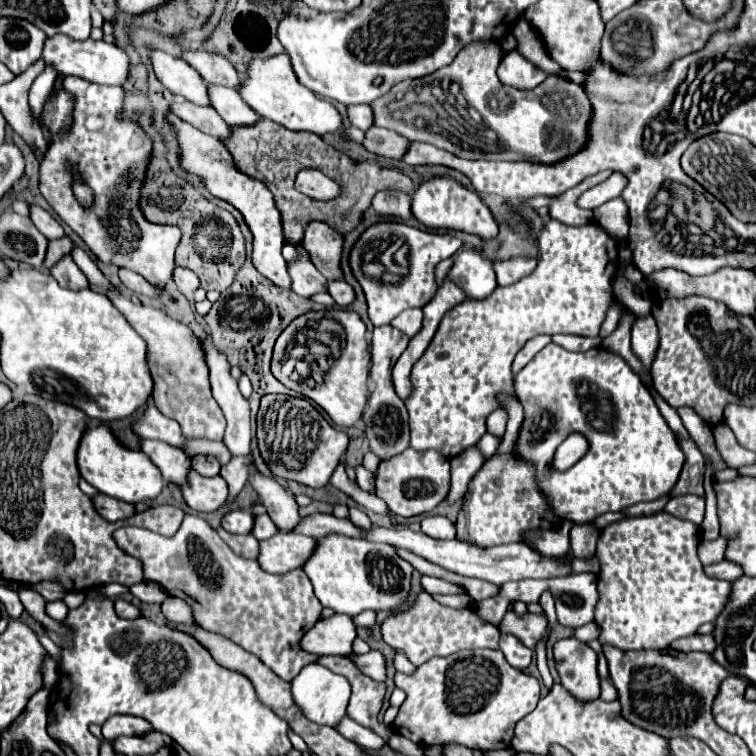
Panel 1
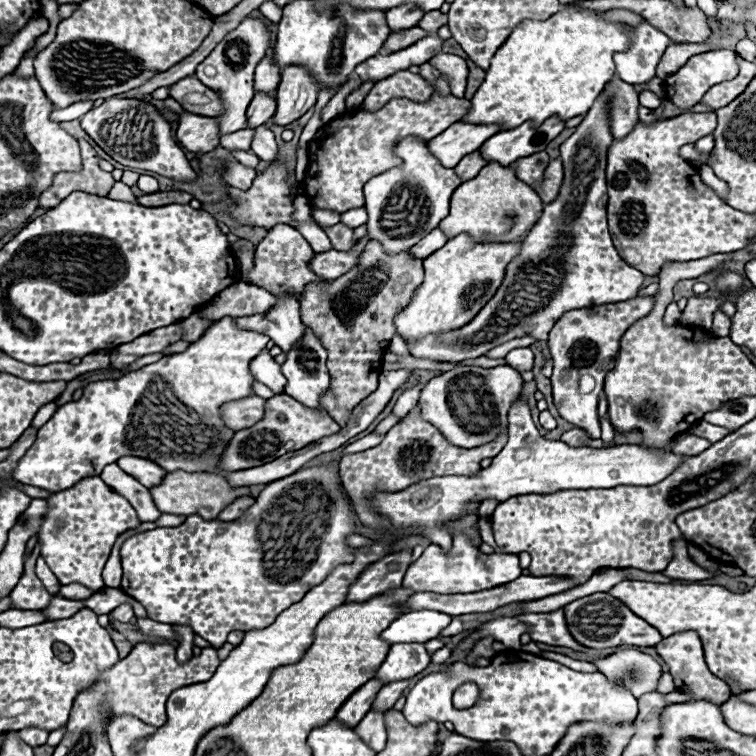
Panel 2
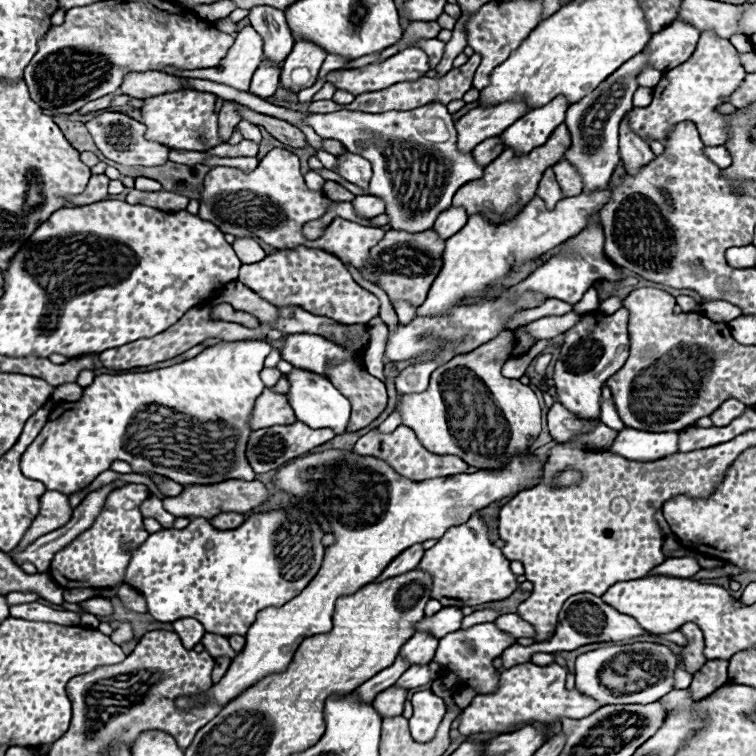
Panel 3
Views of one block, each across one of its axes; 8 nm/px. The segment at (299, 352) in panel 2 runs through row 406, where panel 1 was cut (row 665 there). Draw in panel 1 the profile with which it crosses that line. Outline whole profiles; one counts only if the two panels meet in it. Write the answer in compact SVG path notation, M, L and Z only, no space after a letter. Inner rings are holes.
M310 664L300 670L300 674L292 680L292 694L294 702L300 706L302 714L316 724L326 724L326 726L338 726L340 720L346 716L346 706L350 698L350 684L344 676L334 674L326 666L320 664Z

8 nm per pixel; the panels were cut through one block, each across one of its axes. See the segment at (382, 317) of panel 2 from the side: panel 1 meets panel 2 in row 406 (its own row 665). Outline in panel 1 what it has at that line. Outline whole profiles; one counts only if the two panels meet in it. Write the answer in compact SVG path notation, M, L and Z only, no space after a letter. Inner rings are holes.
M322 656L318 660L322 666L330 668L336 674L342 674L348 678L352 686L352 696L348 704L348 716L356 720L358 724L372 728L376 734L380 734L384 740L392 734L392 728L386 728L386 724L378 722L378 712L382 708L384 698L384 682L374 682L372 678L364 676L346 656Z

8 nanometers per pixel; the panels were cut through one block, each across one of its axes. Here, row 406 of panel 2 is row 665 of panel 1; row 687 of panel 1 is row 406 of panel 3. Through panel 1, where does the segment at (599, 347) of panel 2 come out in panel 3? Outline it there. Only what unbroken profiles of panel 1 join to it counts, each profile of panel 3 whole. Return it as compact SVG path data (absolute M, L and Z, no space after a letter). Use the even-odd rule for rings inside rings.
M626 308L602 318L600 310L592 310L564 332L566 338L554 366L554 384L558 402L574 416L580 416L580 420L594 420L600 416L600 388L628 358L628 316L630 312Z

